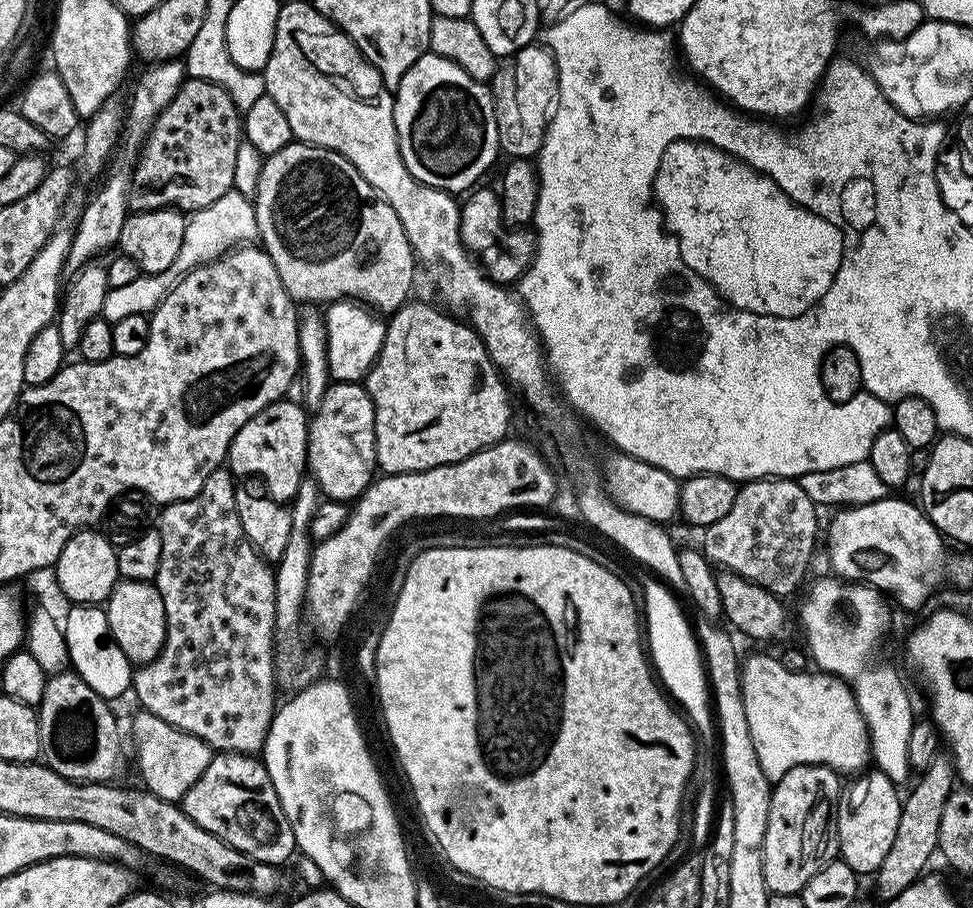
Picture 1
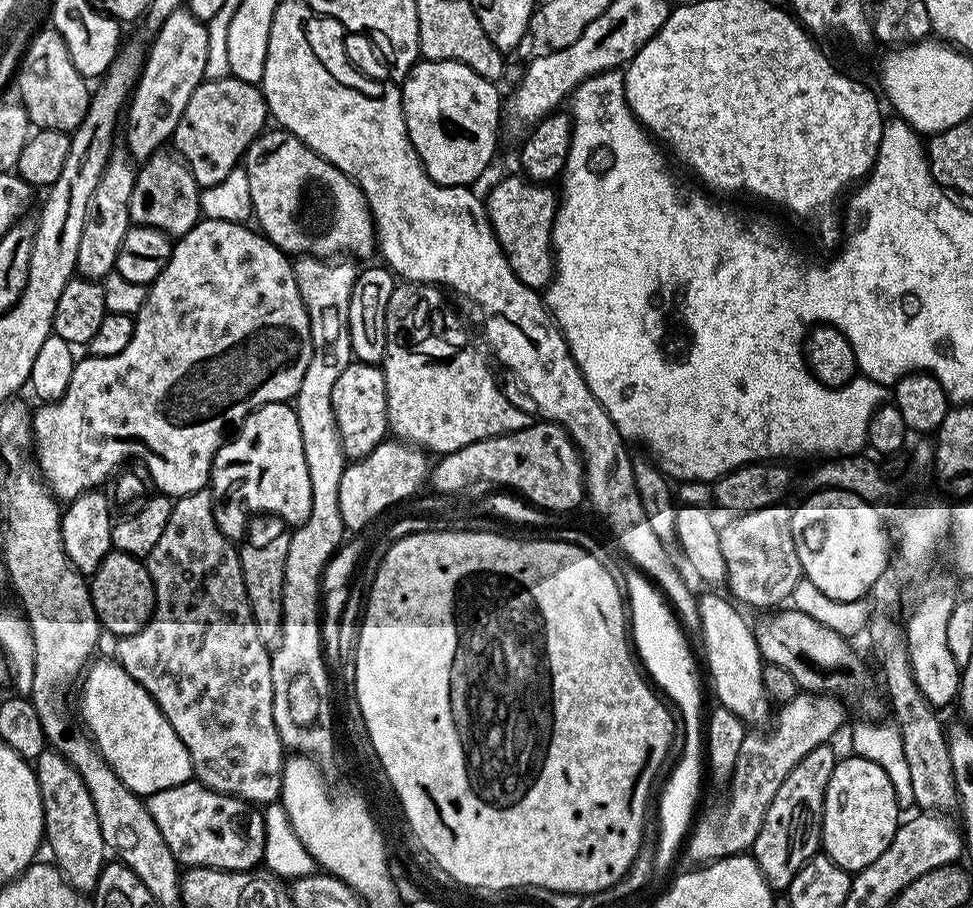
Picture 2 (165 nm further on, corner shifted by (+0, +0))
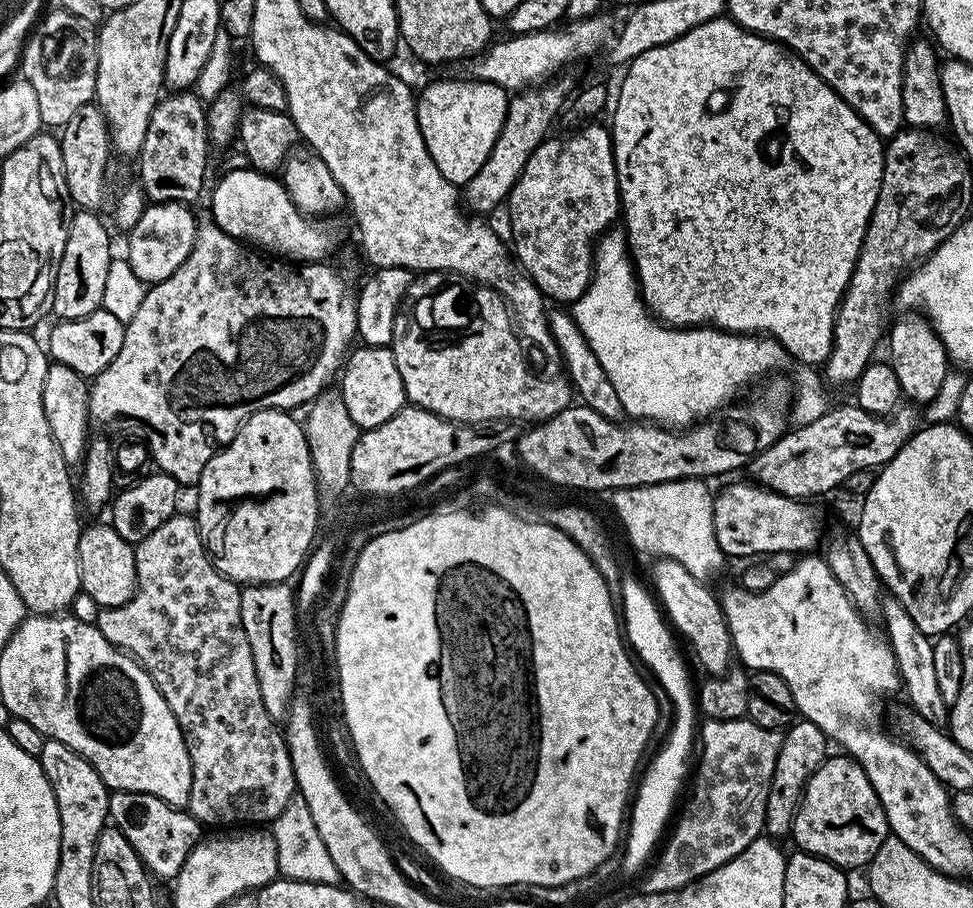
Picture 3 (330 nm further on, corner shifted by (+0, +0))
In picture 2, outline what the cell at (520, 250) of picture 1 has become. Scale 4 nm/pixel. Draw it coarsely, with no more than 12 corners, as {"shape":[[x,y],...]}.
{"shape":[[523,175],[486,195],[494,234],[526,286],[554,271],[558,192]]}

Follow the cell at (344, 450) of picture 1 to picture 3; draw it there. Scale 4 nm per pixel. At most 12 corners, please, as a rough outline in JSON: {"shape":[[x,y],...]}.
{"shape":[[360,346],[338,396],[360,430],[406,406],[391,347]]}

